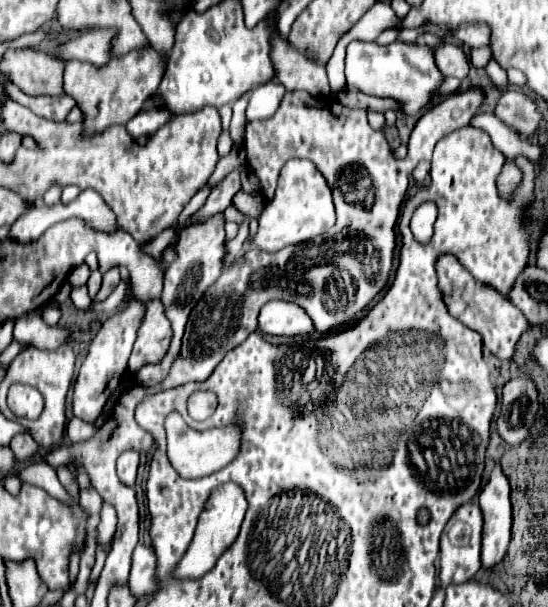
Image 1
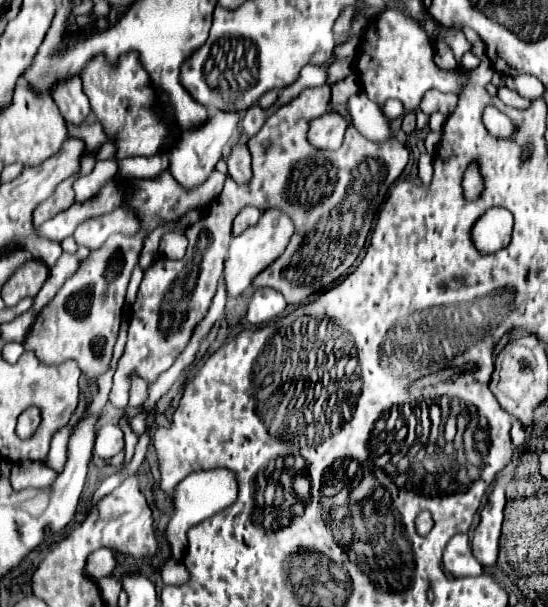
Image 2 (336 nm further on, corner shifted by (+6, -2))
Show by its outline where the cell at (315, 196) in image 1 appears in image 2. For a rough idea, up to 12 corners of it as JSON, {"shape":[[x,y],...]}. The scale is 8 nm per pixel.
{"shape":[[267,208],[231,240],[229,298],[285,252],[295,224]]}

